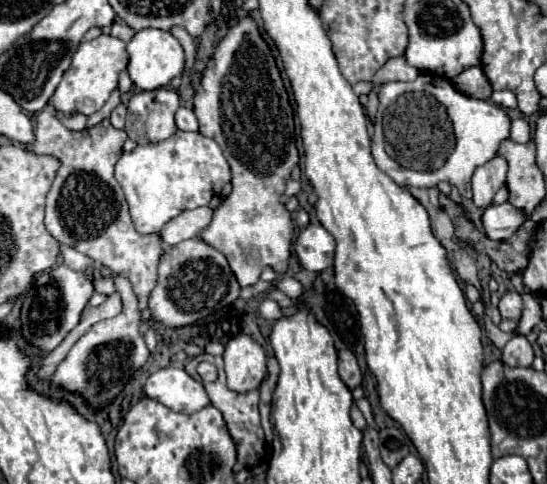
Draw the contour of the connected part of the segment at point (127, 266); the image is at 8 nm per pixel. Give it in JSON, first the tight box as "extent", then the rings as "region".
{"extent":[34,104,162,308],"region":[[[46,104],[46,108],[36,114],[34,136],[34,154],[50,154],[62,162],[46,196],[44,224],[48,232],[58,242],[76,248],[94,262],[110,268],[114,274],[128,278],[138,294],[140,308],[146,308],[148,296],[158,280],[162,240],[160,236],[144,236],[134,230],[124,192],[114,178],[114,166],[122,154],[122,144],[128,138],[126,132],[114,128],[108,118],[98,126],[80,132],[68,130],[58,120],[54,106]]]}

